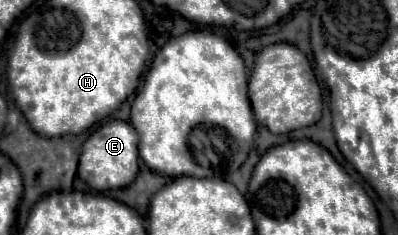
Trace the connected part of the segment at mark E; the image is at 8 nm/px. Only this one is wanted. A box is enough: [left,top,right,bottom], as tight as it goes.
[78,119,138,191]

